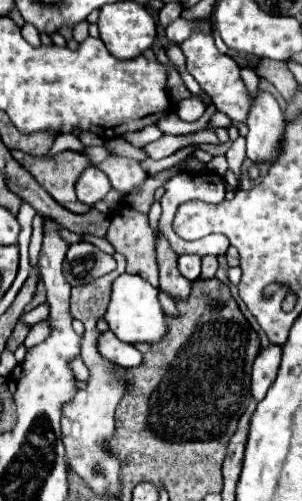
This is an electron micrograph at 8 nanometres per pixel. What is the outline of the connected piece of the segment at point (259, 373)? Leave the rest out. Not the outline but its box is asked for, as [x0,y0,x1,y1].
[252,345,282,401]

